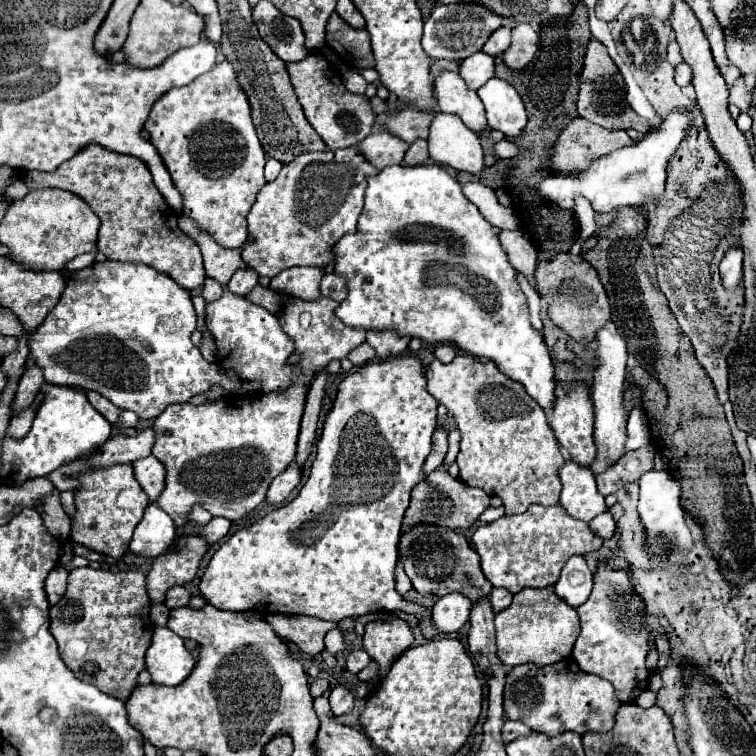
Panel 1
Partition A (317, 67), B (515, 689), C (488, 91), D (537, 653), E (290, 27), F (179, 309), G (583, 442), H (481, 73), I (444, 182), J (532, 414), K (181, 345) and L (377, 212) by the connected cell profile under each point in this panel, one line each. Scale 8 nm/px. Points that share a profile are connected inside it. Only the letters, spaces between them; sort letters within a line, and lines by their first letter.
A
B
C
D
E
F K
G
H
I L
J

